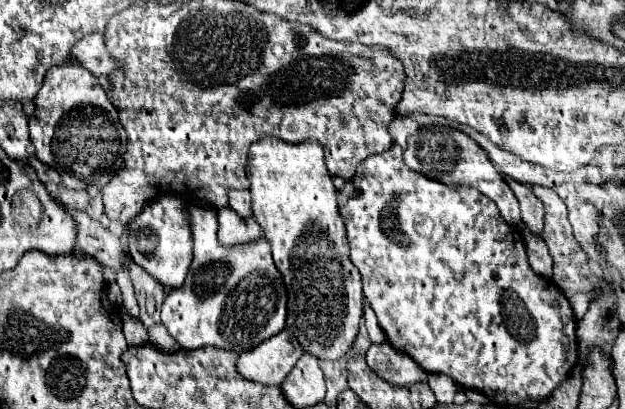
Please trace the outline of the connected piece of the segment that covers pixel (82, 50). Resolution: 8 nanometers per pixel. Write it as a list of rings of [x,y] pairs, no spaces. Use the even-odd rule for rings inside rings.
[[[95,33],[95,35],[87,35],[83,37],[79,43],[75,43],[75,47],[71,49],[71,57],[81,63],[87,71],[91,71],[95,77],[109,77],[117,71],[117,61],[109,55],[103,35]]]

